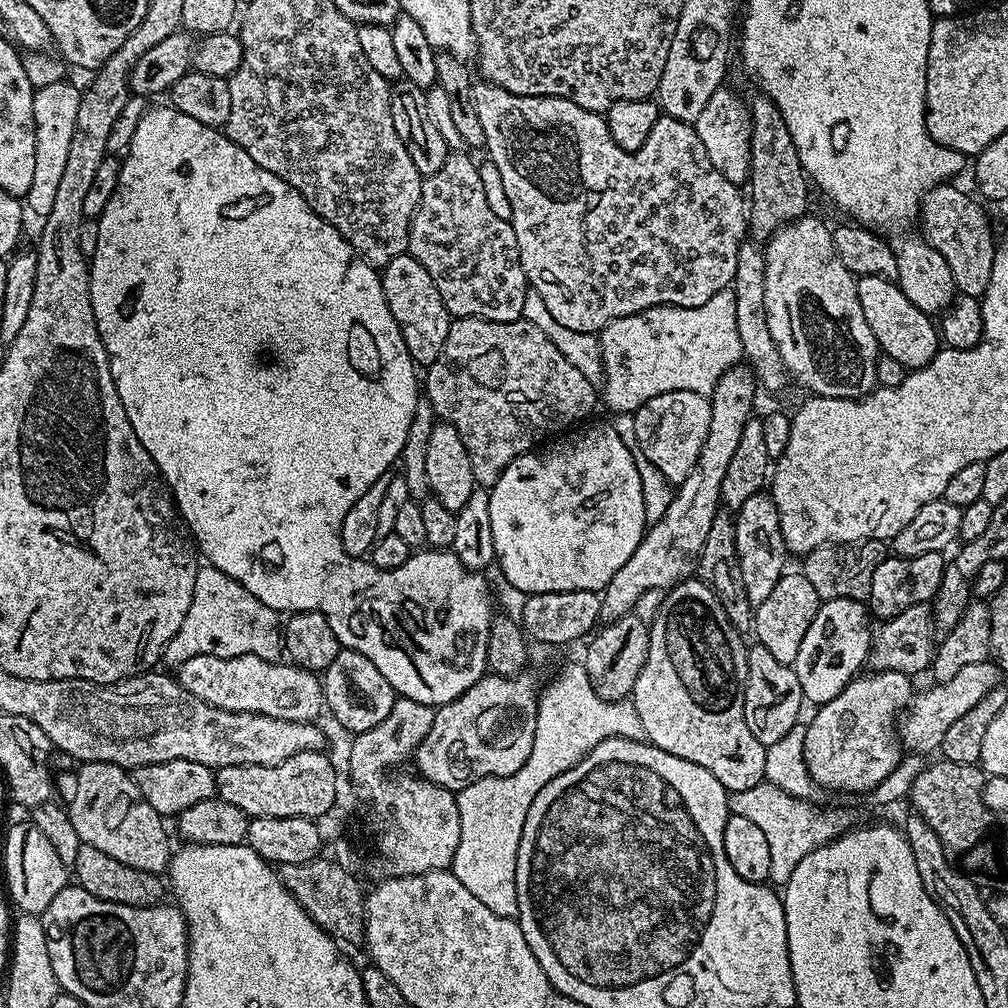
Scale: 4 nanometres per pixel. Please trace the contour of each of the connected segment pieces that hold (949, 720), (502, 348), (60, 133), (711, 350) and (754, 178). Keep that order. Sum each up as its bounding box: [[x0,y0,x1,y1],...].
[[898,663,1002,754],[422,316,598,490],[26,79,82,218],[599,287,741,414],[748,94,808,242]]

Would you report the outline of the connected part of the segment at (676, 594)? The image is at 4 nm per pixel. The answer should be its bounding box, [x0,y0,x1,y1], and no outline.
[630,578,768,793]

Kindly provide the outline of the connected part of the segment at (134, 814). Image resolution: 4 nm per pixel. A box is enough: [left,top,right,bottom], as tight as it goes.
[55,763,172,873]

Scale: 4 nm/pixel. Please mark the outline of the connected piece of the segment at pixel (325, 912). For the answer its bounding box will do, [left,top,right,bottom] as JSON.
[279,858,365,944]

